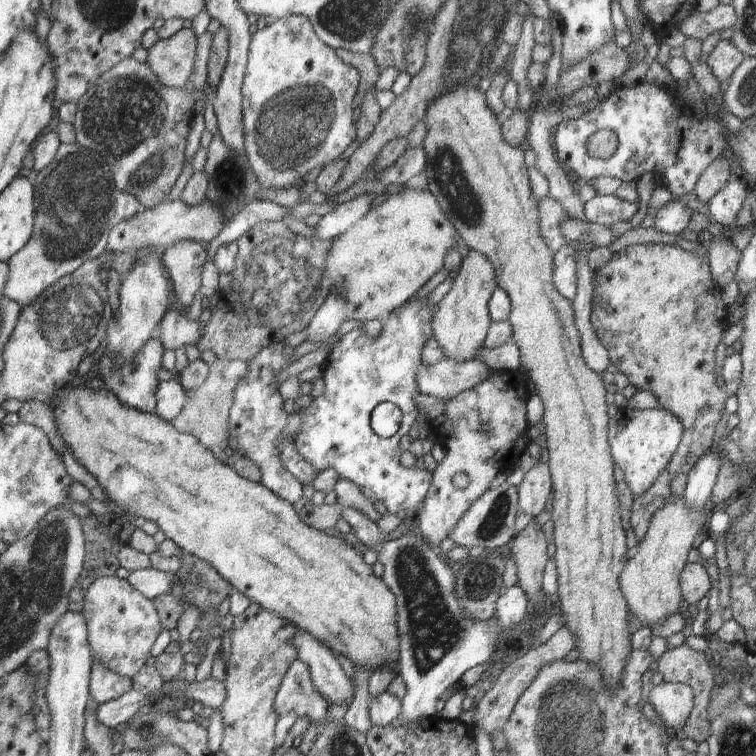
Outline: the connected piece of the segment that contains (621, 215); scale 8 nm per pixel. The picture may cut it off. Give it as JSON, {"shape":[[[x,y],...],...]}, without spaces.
{"shape":[[[598,195],[584,203],[589,223],[610,226],[618,221],[630,220],[636,212],[636,204],[628,204],[616,195]]]}

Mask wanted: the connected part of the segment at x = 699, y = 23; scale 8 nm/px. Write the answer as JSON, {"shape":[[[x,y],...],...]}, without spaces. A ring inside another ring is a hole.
{"shape":[[[718,5],[706,13],[692,13],[688,18],[682,20],[679,29],[682,34],[691,36],[692,39],[706,40],[710,34],[714,32],[725,31],[734,26],[734,10],[733,5]]]}

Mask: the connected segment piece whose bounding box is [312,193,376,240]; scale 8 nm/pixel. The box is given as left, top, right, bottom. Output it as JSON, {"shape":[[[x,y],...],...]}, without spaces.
{"shape":[[[361,194],[350,201],[339,204],[334,210],[323,216],[314,227],[313,240],[333,240],[352,228],[360,218],[373,208],[376,196]]]}

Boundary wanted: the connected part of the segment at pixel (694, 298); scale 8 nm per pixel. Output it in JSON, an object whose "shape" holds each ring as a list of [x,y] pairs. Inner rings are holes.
{"shape":[[[647,243],[645,245],[632,245],[628,246],[626,249],[622,249],[617,253],[614,253],[612,260],[604,266],[604,268],[600,268],[600,270],[596,271],[596,276],[594,276],[593,282],[594,292],[593,292],[593,303],[591,306],[591,315],[590,322],[592,324],[592,328],[596,336],[598,336],[598,340],[600,344],[606,348],[609,354],[609,360],[616,364],[618,371],[621,370],[628,376],[629,384],[633,384],[637,390],[646,390],[648,392],[652,392],[653,396],[656,396],[656,400],[658,400],[658,404],[660,407],[664,408],[664,410],[668,410],[670,414],[674,414],[678,420],[680,420],[680,424],[683,426],[683,435],[674,452],[674,456],[672,456],[672,460],[668,462],[668,466],[666,470],[656,478],[656,482],[642,494],[642,496],[634,496],[634,500],[631,506],[630,513],[630,522],[633,528],[634,534],[636,534],[636,538],[638,543],[642,542],[642,538],[646,536],[646,532],[648,530],[648,526],[650,526],[650,520],[652,520],[652,516],[654,516],[654,512],[660,510],[670,498],[672,498],[672,490],[670,490],[670,480],[672,477],[676,476],[676,474],[688,474],[690,470],[694,468],[694,465],[708,452],[708,448],[710,448],[712,442],[712,438],[716,432],[716,426],[722,418],[722,414],[724,412],[724,404],[729,395],[724,390],[724,387],[718,386],[716,383],[716,373],[715,373],[715,352],[716,346],[720,344],[722,341],[722,332],[729,327],[728,320],[728,306],[724,304],[722,301],[722,289],[718,287],[713,279],[711,274],[710,266],[709,266],[709,258],[707,256],[703,256],[702,254],[694,254],[688,250],[684,250],[677,244],[669,245],[663,243]]]}

